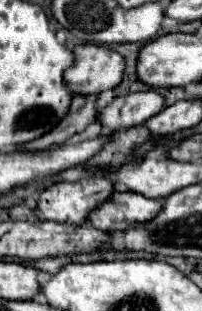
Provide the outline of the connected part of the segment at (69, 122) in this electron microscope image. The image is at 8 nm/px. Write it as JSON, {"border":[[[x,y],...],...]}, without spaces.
{"border":[[[90,93],[90,95],[76,95],[72,105],[70,105],[70,113],[66,119],[62,119],[62,123],[58,123],[58,127],[54,127],[48,135],[44,135],[42,139],[36,139],[28,145],[22,145],[20,149],[48,149],[54,143],[64,143],[68,141],[72,135],[82,133],[90,123],[94,123],[98,119],[100,107],[98,107],[98,93]]]}

